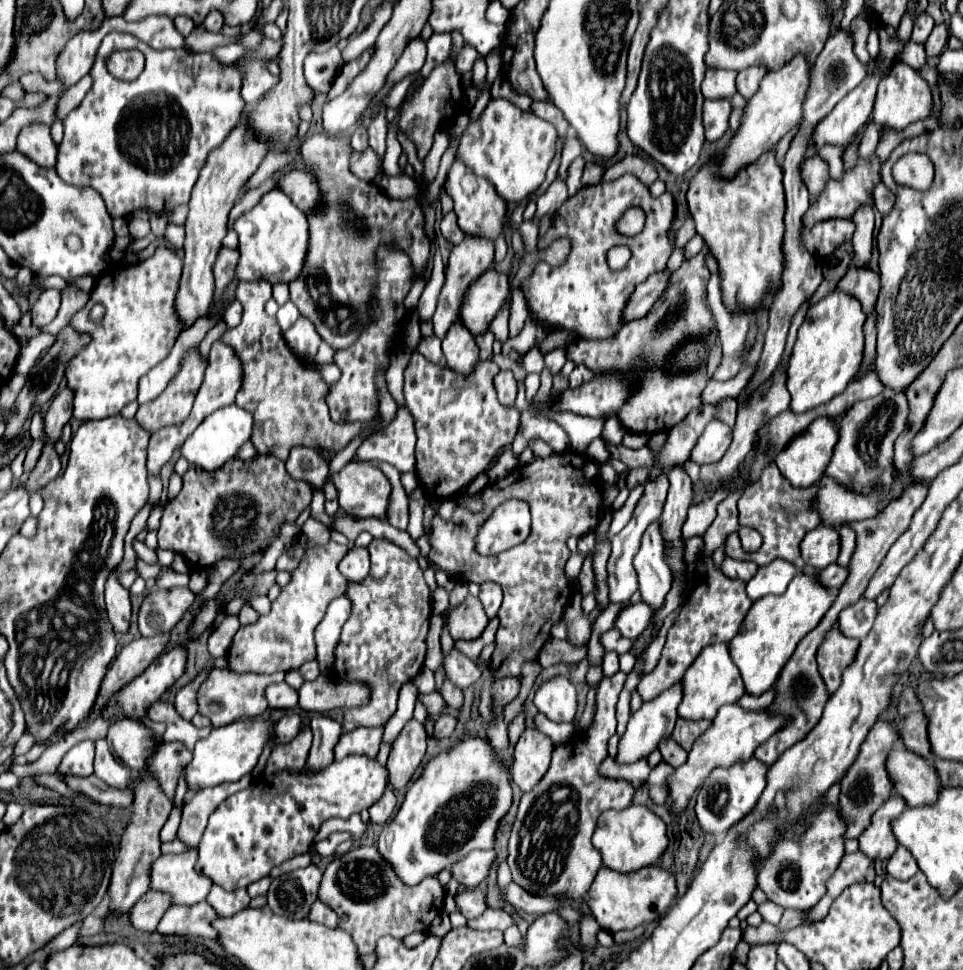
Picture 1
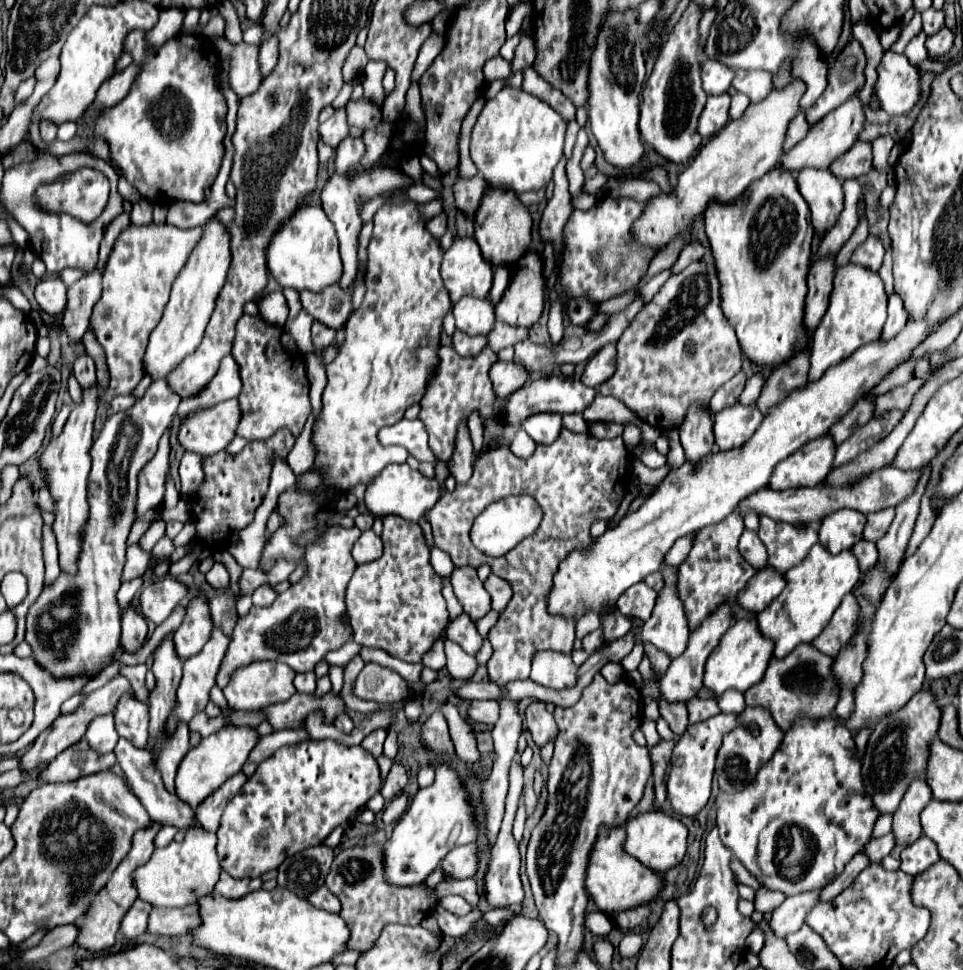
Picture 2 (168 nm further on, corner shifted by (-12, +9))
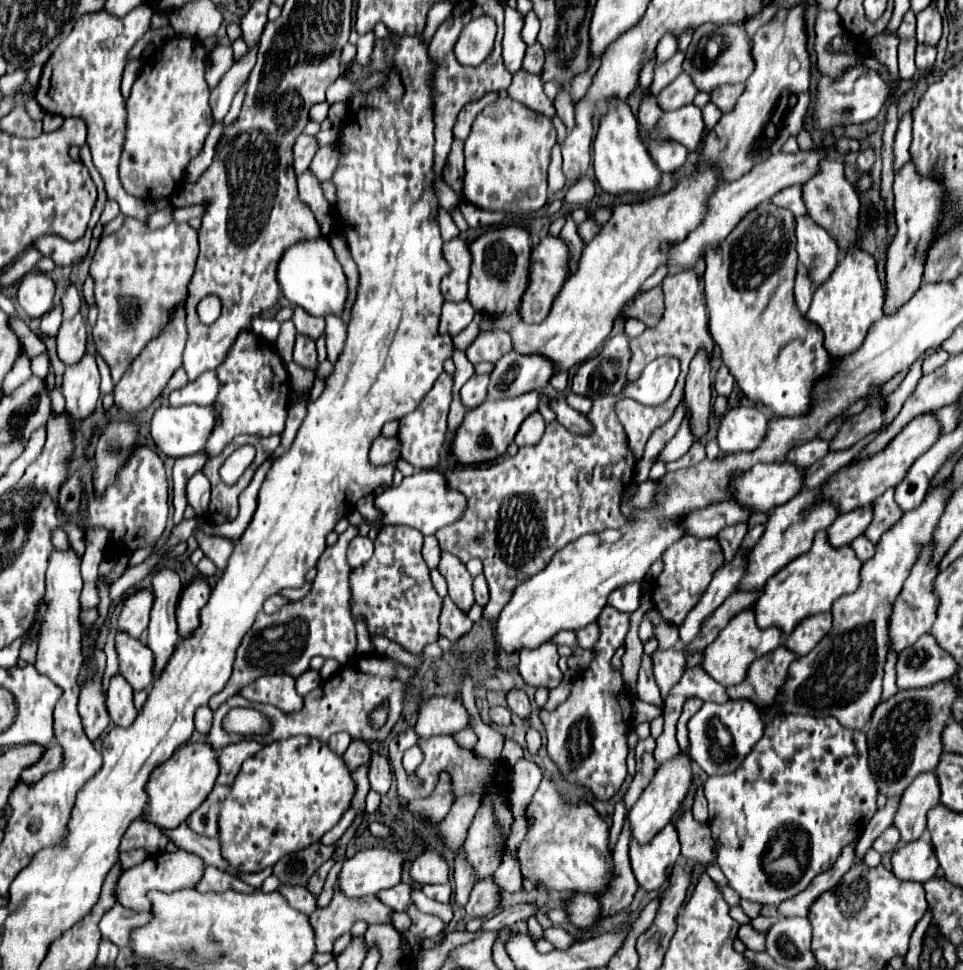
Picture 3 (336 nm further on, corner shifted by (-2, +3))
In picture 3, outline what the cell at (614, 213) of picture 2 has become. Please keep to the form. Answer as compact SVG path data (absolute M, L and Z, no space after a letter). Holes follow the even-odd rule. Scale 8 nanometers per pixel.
M589 219L589 221L585 221L585 223L581 223L579 225L579 235L583 237L583 241L585 243L589 243L589 239L593 239L595 235L597 235L597 231L599 231L601 227L593 221L593 219Z

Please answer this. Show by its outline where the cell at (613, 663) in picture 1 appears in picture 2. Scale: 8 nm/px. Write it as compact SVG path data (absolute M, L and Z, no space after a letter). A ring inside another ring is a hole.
M599 628L588 634L582 639L582 648L588 653L593 654L597 648L604 643L602 628Z

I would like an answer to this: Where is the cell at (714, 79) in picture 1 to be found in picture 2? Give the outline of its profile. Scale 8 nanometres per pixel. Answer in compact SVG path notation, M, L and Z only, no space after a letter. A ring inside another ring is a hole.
M715 59L703 61L703 89L707 95L723 95L731 87L731 79L735 71L731 67L723 67L723 63L715 63Z

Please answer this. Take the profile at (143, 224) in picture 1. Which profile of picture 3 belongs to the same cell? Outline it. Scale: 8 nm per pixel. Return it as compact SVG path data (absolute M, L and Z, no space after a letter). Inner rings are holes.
M147 5L135 7L125 17L115 17L107 11L83 15L73 27L71 35L55 49L55 53L45 63L39 85L43 83L43 79L47 79L47 93L43 93L43 85L41 89L37 89L37 101L47 113L59 113L64 118L81 117L87 123L87 145L91 147L95 167L101 173L101 179L105 181L107 197L119 203L123 215L137 217L139 221L147 221L147 217L155 209L145 209L143 201L125 193L119 181L117 163L121 157L121 145L125 141L127 121L125 97L121 95L121 79L123 69L127 65L127 53L149 29L151 15L153 11Z

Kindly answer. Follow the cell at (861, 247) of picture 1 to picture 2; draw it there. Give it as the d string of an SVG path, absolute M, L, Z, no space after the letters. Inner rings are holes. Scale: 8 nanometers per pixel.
M879 135L877 139L873 139L873 165L877 173L889 173L891 165L889 165L889 153L895 147L895 139L891 135Z

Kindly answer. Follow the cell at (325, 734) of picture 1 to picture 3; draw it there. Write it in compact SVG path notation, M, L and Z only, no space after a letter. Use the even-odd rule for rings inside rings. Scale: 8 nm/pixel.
M337 733L337 735L333 735L331 739L329 739L329 749L333 749L337 755L343 755L345 753L345 749L349 747L349 743L351 743L351 737L347 735L347 733Z

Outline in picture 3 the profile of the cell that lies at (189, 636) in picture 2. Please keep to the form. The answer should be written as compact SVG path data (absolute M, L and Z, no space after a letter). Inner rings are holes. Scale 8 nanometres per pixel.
M205 577L193 579L181 593L181 601L177 605L177 625L179 625L179 635L187 637L191 635L193 629L199 625L199 611L201 607L209 601L211 595L211 585Z

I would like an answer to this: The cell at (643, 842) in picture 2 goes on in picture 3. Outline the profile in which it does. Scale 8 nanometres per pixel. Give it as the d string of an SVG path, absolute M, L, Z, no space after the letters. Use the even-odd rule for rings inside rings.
M673 823L663 827L651 843L639 845L633 841L629 849L635 879L645 891L655 891L663 887L681 853L681 845Z

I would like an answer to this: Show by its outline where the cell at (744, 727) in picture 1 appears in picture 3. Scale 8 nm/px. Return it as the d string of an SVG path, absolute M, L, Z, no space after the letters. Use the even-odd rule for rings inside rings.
M681 751L675 759L667 761L653 777L653 781L643 789L641 797L637 799L637 803L631 807L627 819L631 825L631 839L637 841L639 845L649 843L667 823L671 823L673 815L679 811L679 805L691 785L691 765L689 765L691 757L687 751Z

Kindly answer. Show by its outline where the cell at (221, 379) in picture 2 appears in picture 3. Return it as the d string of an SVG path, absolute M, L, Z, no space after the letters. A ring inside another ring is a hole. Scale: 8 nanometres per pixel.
M205 371L195 381L189 381L185 387L171 391L169 403L173 407L181 405L213 405L219 391L219 381L215 371Z

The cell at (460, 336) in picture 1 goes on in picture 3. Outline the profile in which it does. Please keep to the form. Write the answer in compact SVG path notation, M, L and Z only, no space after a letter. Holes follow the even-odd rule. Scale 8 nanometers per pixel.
M445 301L443 311L441 311L439 329L441 329L441 333L455 337L473 321L473 317L475 317L475 309L467 301L459 301L459 303Z

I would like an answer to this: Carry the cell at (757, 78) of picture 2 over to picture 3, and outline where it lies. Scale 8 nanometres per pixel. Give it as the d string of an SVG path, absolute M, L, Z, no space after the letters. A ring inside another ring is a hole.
M737 83L737 85L721 85L721 87L717 87L711 93L711 103L715 103L721 113L729 113L735 107L735 103L737 103L739 95L743 93L743 89L745 89L743 83Z

